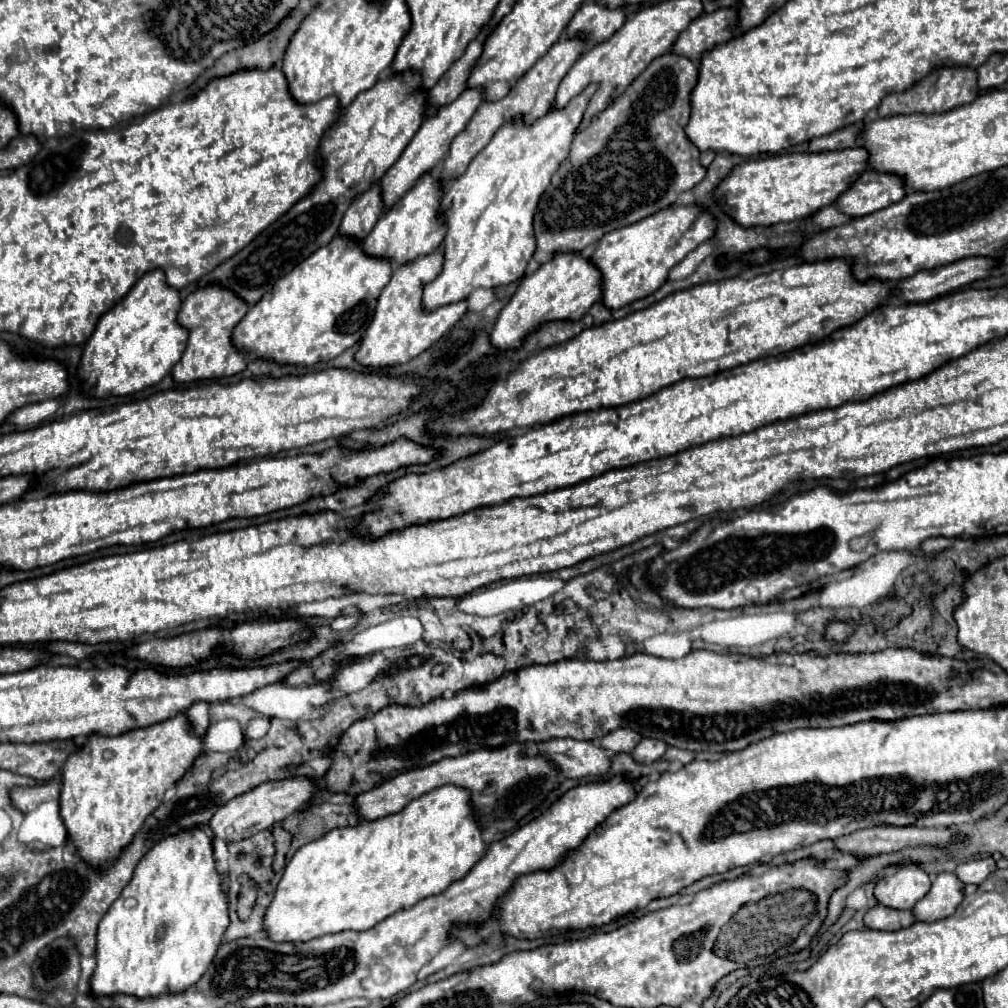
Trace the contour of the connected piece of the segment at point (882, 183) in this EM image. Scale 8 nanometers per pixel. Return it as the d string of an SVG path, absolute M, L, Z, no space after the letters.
M865 170L843 194L839 194L835 208L851 218L859 218L899 202L903 194L905 186L899 176Z

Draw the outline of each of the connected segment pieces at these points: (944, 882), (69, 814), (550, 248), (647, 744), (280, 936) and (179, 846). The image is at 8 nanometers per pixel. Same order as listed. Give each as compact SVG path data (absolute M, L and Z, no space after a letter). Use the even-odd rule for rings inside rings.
M949 872L937 874L933 878L931 890L923 900L919 900L911 912L915 912L917 922L937 922L951 916L963 900L963 882Z
M185 712L147 728L127 730L119 736L91 734L87 742L65 760L61 774L61 816L67 826L67 836L75 842L77 854L93 866L113 864L123 846L127 846L133 840L135 832L143 826L143 820L161 804L165 792L183 778L183 774L191 768L201 752L203 736L191 730Z
M663 54L655 58L645 72L621 94L611 106L607 106L597 120L593 118L589 128L581 130L571 144L567 160L553 174L547 194L543 192L535 212L535 238L537 248L533 258L539 264L553 260L559 252L579 252L589 244L595 244L607 232L635 224L663 208L669 208L681 192L691 190L705 178L705 168L699 164L699 148L685 136L685 126L691 116L691 92L699 80L699 68L693 60L675 54Z
M643 738L631 752L633 760L637 764L651 764L655 760L659 760L663 754L665 754L665 748L667 744L661 742L661 740L655 740L655 738Z
M457 786L435 788L415 798L399 814L337 828L301 846L285 866L275 896L265 910L263 928L267 938L275 942L307 942L343 930L369 930L397 910L411 908L427 896L441 894L451 882L463 878L481 860L485 850L487 844L473 820L469 792Z
M197 826L183 830L177 836L157 842L147 856L137 864L135 874L123 894L113 902L103 916L97 932L97 966L89 982L89 994L93 998L129 994L137 998L157 998L161 994L185 992L201 980L207 966L219 950L221 938L229 926L227 896L221 890L221 878L215 872L215 858L211 846L211 834L207 828ZM127 898L135 898L135 906L125 906Z

